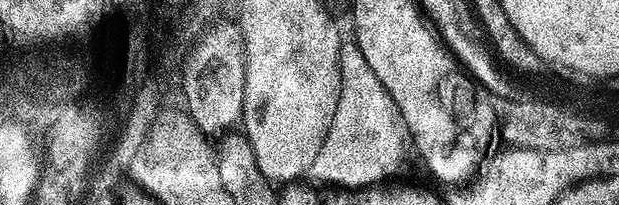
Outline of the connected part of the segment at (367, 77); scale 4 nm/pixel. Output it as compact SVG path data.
M343 40L340 47L340 103L336 103L336 115L332 115L332 127L328 127L328 135L324 139L324 147L320 147L320 155L316 155L316 163L312 163L309 171L311 178L322 179L324 183L344 187L361 187L377 184L396 172L408 153L408 134L406 124L398 116L398 108L388 95L384 83L376 79L376 71L368 67L368 59L360 51L357 41Z

